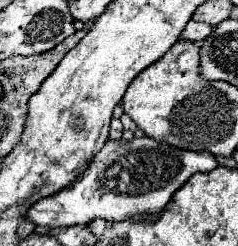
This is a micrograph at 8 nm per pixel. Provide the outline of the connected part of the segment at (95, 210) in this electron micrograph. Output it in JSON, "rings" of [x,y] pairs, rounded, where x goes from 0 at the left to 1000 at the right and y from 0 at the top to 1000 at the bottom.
{"rings":[[[622,553],[563,561],[546,577],[454,569],[445,593],[387,642],[378,675],[311,732],[311,748],[143,821],[109,862],[109,894],[151,919],[244,927],[370,911],[395,886],[513,894],[672,862],[807,707],[891,699],[899,683],[916,683],[916,659],[891,626],[723,602]]]}

